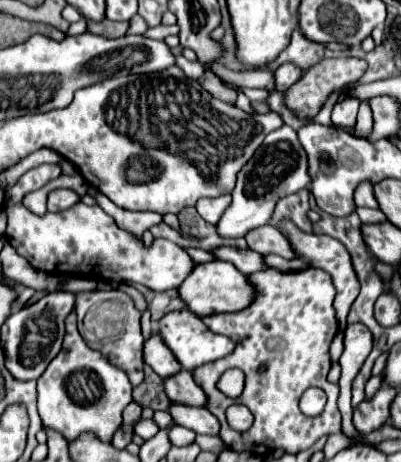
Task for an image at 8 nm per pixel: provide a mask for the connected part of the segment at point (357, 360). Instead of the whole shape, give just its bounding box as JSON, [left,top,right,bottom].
[340,324,372,446]

